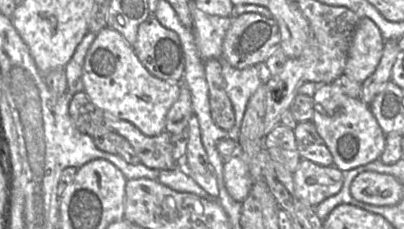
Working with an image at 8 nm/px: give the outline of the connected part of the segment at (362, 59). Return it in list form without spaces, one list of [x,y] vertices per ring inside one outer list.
[[[367,17],[360,19],[351,39],[344,74],[360,84],[364,82],[380,62],[384,42],[373,20]]]

